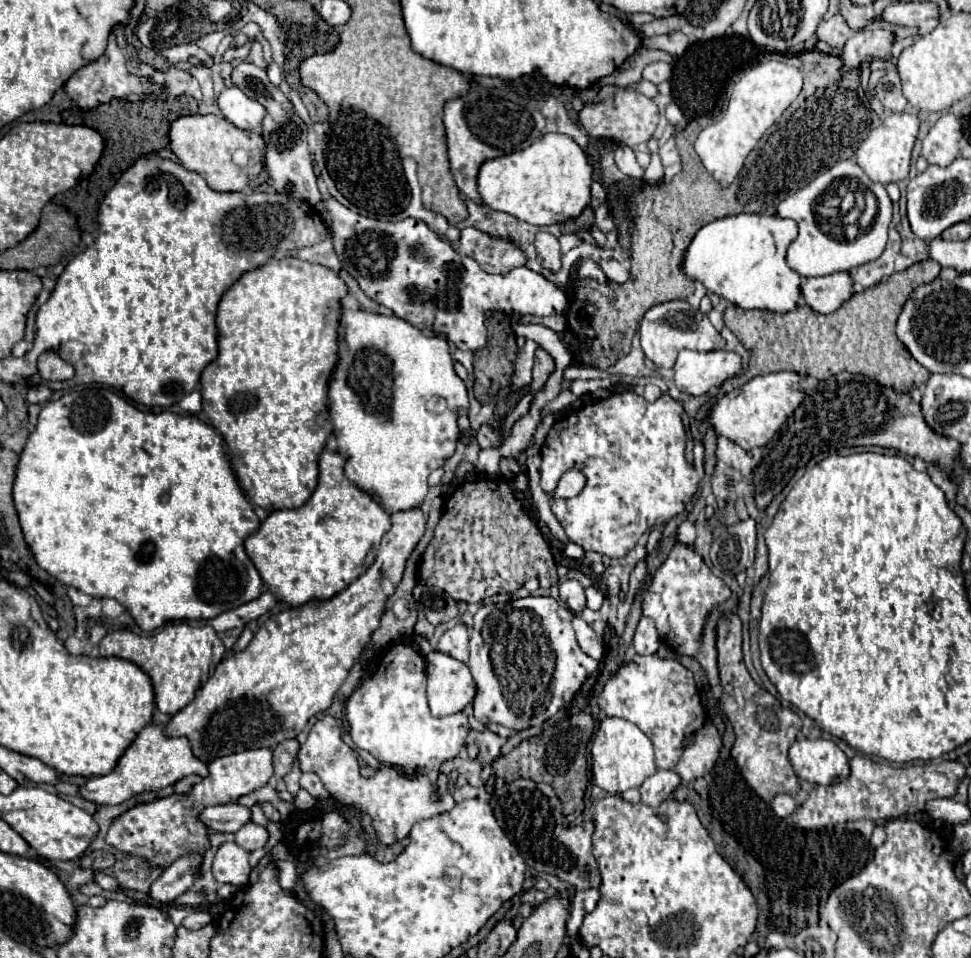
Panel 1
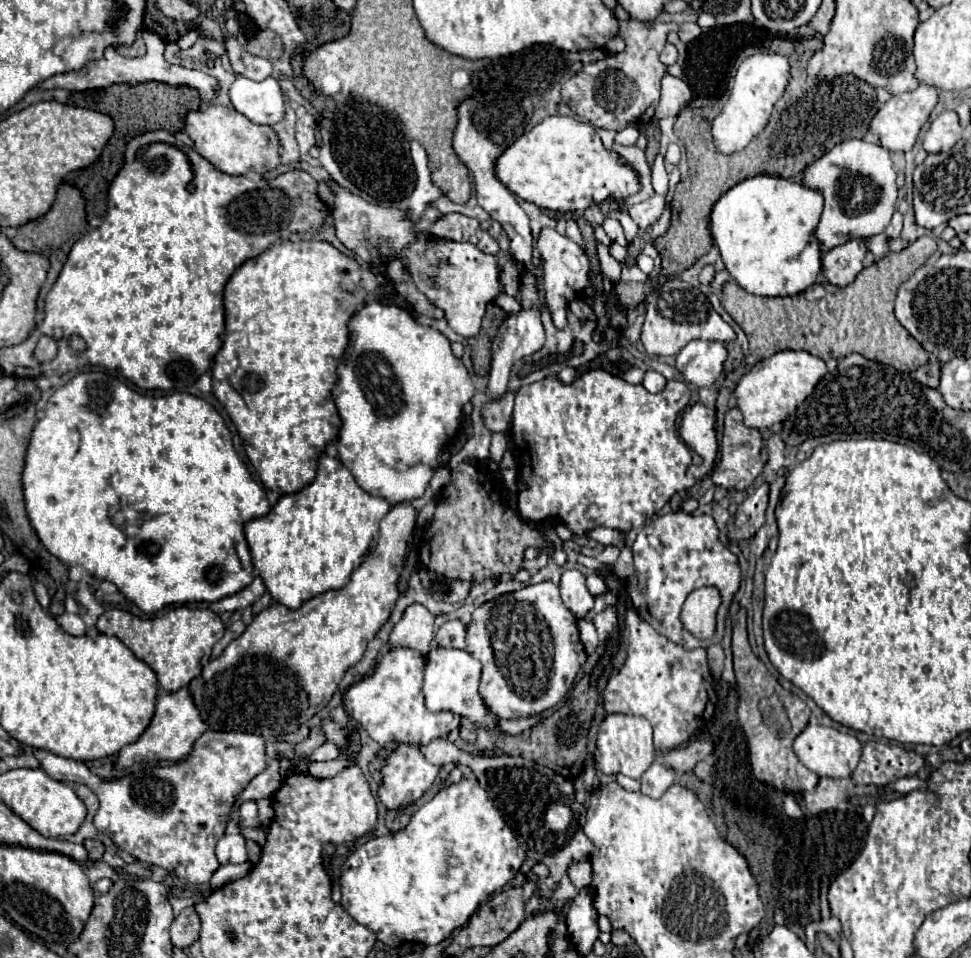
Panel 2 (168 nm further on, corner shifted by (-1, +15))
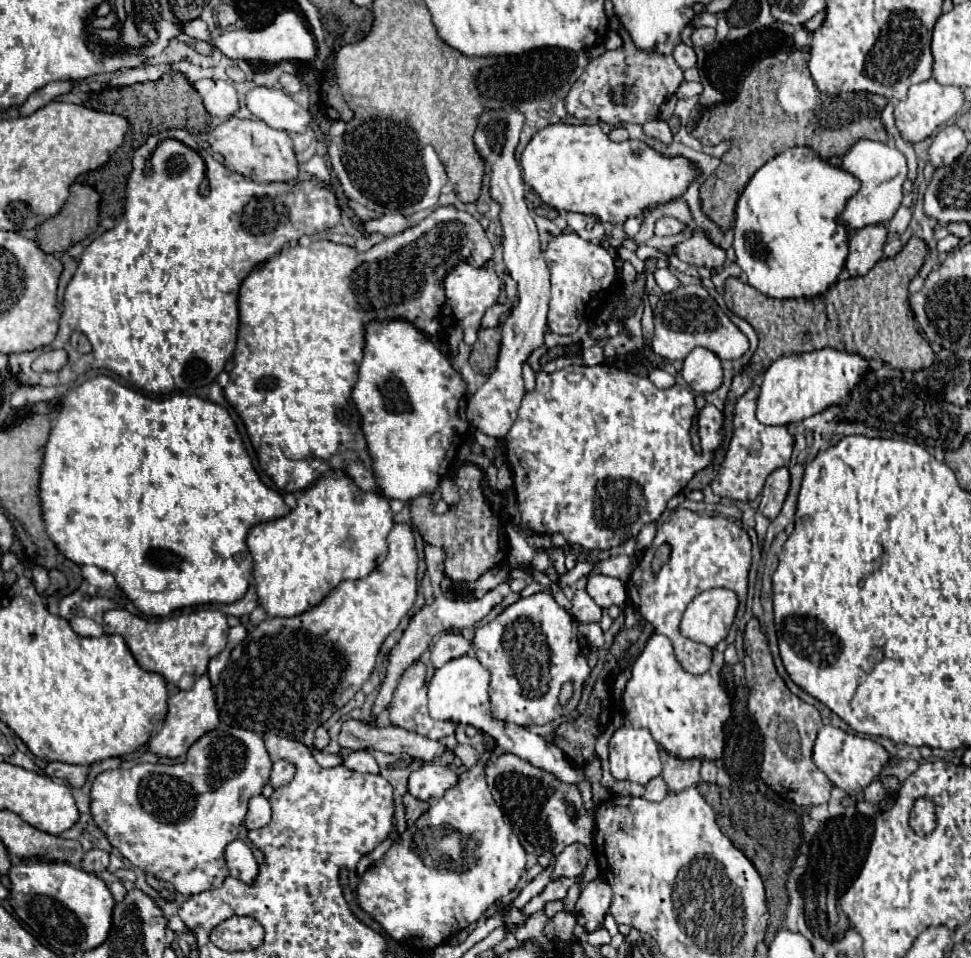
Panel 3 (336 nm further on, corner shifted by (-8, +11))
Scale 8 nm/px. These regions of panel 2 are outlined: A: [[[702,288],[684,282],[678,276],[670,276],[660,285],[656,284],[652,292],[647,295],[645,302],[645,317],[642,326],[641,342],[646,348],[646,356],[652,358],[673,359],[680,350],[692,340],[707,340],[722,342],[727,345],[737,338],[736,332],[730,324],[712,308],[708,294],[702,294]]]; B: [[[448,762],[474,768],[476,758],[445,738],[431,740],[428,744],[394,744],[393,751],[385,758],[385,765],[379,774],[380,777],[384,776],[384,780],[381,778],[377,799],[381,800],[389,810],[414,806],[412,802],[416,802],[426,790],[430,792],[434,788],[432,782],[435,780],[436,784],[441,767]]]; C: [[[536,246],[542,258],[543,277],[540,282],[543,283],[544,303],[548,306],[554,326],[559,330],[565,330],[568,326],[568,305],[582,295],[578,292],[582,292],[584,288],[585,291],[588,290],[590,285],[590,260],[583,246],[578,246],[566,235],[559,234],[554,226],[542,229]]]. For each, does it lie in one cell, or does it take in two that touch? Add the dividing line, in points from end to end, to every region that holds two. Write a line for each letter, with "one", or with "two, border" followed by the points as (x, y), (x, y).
A: one
B: two, border (416, 744), (426, 759), (440, 767)
C: one

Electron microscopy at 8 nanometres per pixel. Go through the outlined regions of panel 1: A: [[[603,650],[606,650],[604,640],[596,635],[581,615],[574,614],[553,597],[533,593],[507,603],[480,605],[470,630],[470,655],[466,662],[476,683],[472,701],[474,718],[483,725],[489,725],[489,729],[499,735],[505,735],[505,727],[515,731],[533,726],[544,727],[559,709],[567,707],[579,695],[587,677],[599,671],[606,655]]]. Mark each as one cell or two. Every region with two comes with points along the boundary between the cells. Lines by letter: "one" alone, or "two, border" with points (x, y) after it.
A: two, border (574, 614), (571, 617), (571, 626), (576, 641), (584, 652), (600, 663)

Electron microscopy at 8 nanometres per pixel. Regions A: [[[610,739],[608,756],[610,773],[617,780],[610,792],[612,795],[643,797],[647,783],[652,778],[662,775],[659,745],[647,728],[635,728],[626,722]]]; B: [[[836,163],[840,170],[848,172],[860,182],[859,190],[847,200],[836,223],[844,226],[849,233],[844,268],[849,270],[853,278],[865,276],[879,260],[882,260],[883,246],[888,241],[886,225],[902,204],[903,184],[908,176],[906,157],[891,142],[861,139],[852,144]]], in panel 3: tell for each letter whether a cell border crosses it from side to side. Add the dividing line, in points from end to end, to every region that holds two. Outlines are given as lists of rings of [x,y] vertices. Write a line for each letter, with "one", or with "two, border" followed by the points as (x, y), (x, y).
A: two, border (617, 781), (629, 779), (640, 783), (644, 787)
B: two, border (885, 225), (883, 223), (874, 223), (858, 230), (853, 230), (849, 234)

